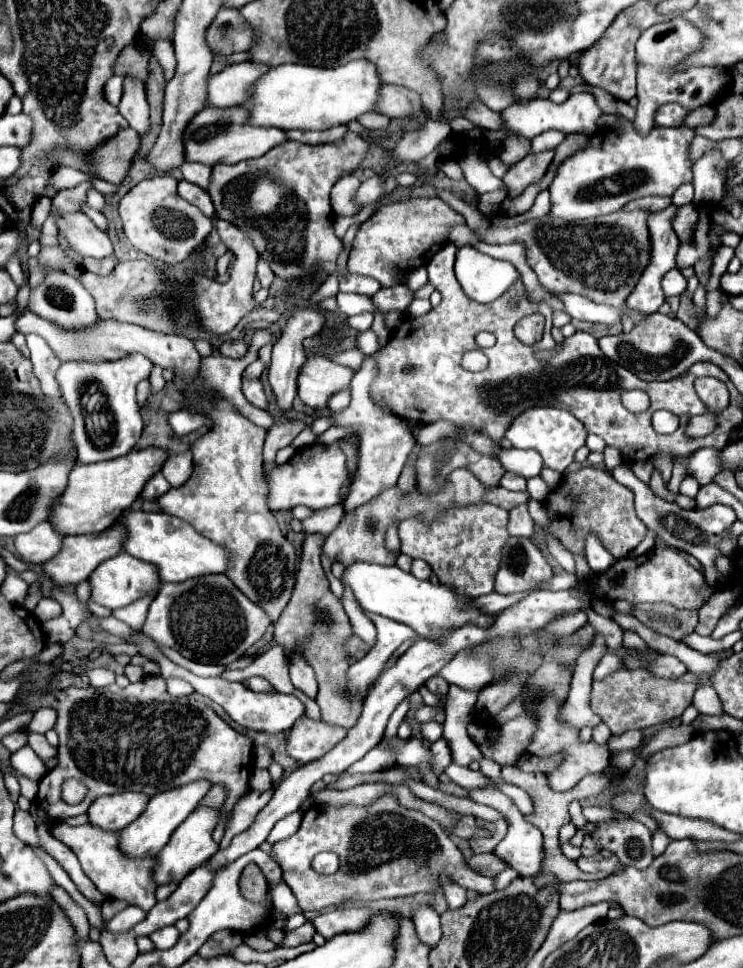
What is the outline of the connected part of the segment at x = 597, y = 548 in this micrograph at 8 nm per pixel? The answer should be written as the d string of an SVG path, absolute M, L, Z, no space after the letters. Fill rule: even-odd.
M588 535L586 537L586 561L590 565L590 569L594 573L604 573L616 559L608 553L608 549L604 545L600 545L600 537L598 535Z

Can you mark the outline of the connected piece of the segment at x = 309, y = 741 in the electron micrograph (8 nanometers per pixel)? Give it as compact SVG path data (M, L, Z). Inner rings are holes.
M300 717L288 735L288 755L298 763L310 763L324 757L346 735L346 729Z

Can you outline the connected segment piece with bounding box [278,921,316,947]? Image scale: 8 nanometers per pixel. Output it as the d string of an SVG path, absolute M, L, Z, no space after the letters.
M306 921L302 927L292 929L292 931L286 931L284 933L284 939L282 939L282 943L278 947L296 947L296 945L308 943L308 941L312 941L314 933L316 933L314 925L310 921Z

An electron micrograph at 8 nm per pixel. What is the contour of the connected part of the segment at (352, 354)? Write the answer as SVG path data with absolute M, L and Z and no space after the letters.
M350 349L350 351L342 351L342 353L334 353L334 355L330 355L330 359L334 363L342 363L342 365L348 365L352 369L360 369L364 353L360 349Z

